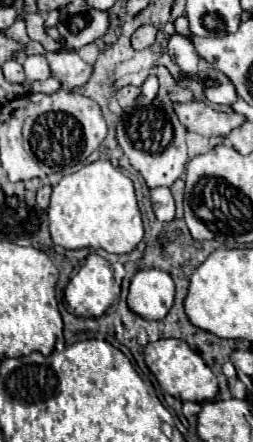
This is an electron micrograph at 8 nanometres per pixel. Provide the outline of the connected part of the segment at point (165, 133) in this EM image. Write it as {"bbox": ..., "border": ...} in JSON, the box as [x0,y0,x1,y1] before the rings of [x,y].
{"bbox":[116,96,188,188],"border":[[[138,96],[134,104],[130,104],[124,110],[116,130],[120,148],[128,156],[130,164],[142,174],[148,188],[172,186],[186,172],[186,162],[188,162],[188,152],[184,142],[186,128],[184,124],[180,124],[178,116],[174,114],[168,102],[164,106],[158,98],[146,100],[144,96]]]}

